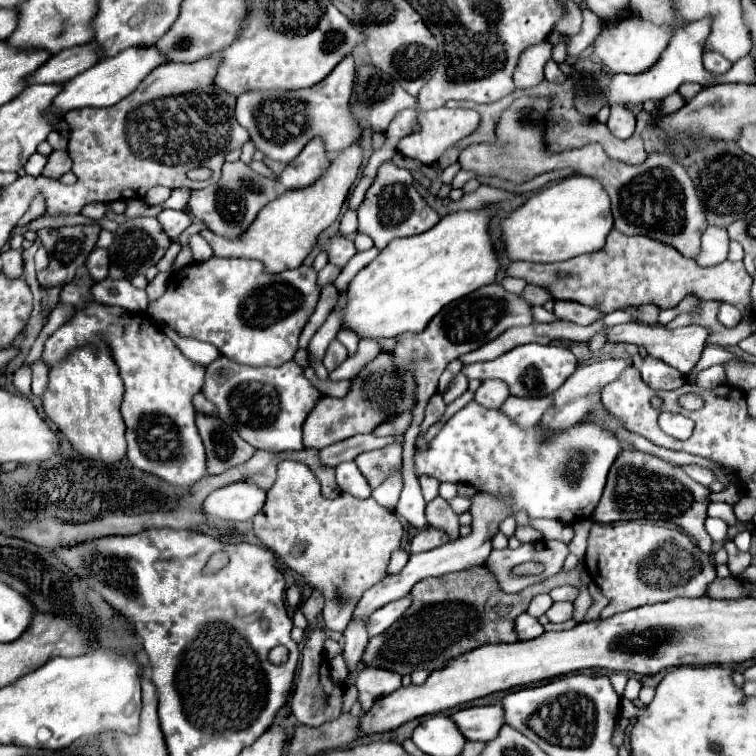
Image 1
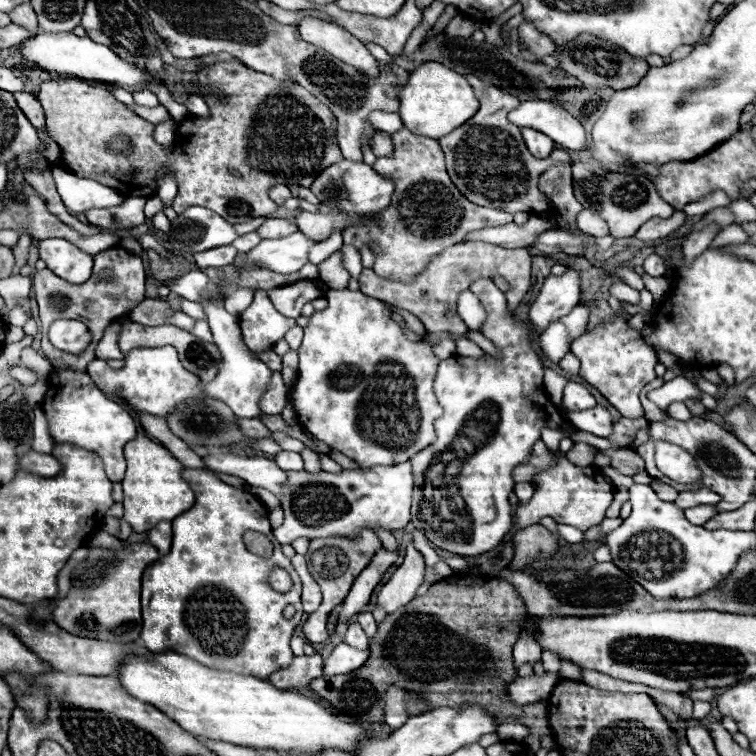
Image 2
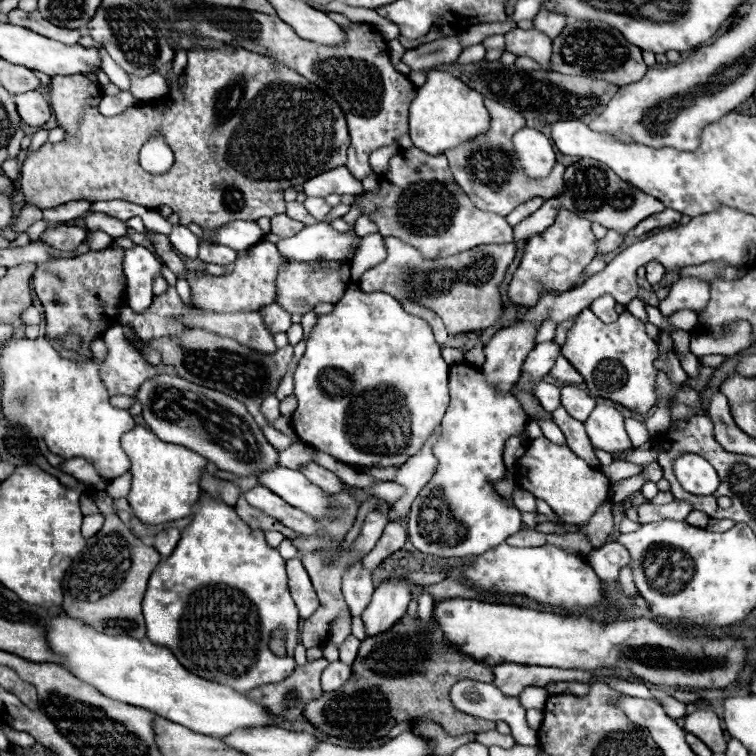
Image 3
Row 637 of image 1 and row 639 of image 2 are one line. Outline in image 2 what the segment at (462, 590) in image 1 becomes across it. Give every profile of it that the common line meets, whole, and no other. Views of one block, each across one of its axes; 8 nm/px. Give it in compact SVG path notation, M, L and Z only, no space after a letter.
M462 574L448 576L434 586L424 596L416 596L414 602L402 606L398 612L388 614L378 624L378 636L370 644L370 660L348 674L340 676L322 676L310 682L310 690L318 696L328 700L332 708L340 714L352 716L362 722L380 722L384 718L384 692L388 686L398 686L404 690L414 690L422 694L436 694L426 696L430 710L438 706L458 706L460 702L478 702L484 704L500 722L520 722L528 726L532 732L524 738L524 744L530 754L536 754L540 748L542 736L552 736L552 728L548 722L548 710L538 710L538 702L518 706L508 698L506 686L516 680L518 670L512 662L512 646L516 644L522 624L528 612L524 610L524 600L516 594L514 586L508 580L488 580L488 578L468 578Z

